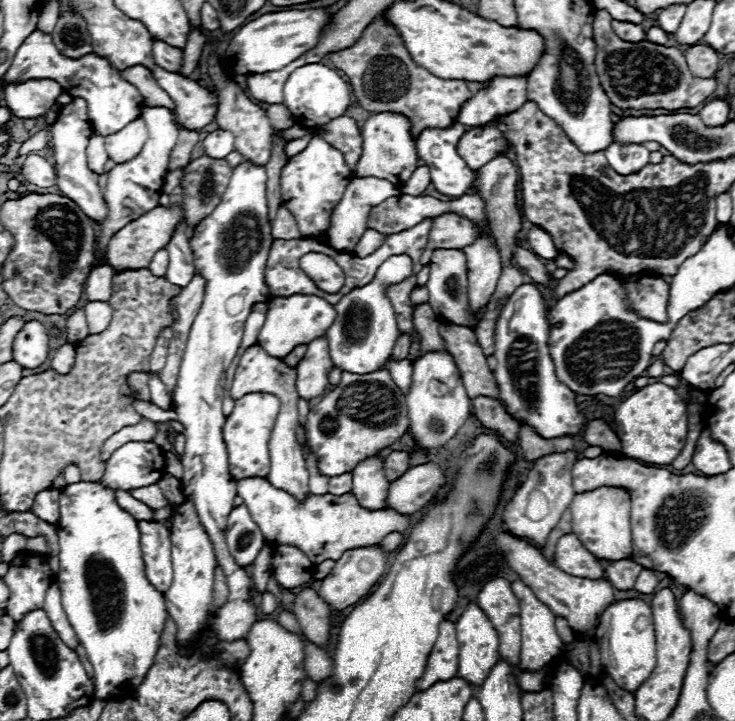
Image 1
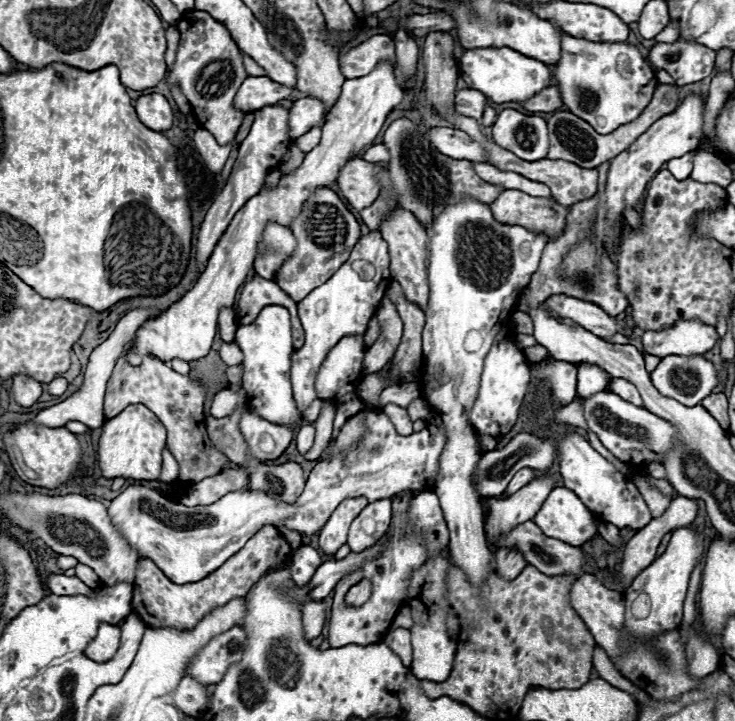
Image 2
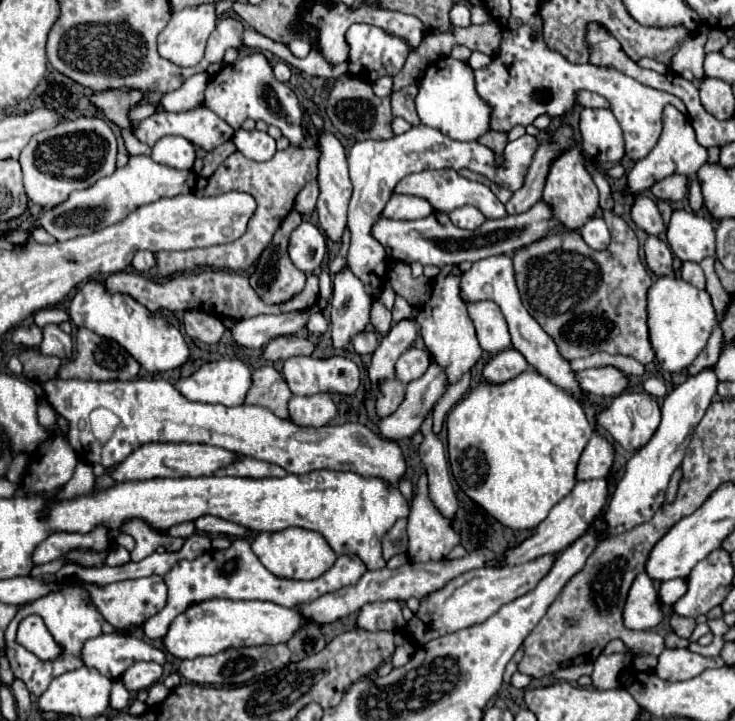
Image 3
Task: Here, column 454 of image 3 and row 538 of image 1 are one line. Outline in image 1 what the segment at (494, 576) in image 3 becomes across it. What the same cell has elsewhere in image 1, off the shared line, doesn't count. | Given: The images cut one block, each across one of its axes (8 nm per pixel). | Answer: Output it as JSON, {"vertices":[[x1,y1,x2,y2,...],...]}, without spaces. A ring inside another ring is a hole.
{"vertices":[[596,488,592,492,576,494,572,504,572,534,578,536,582,546,598,560,626,560,632,554,630,532,630,496,620,488]]}

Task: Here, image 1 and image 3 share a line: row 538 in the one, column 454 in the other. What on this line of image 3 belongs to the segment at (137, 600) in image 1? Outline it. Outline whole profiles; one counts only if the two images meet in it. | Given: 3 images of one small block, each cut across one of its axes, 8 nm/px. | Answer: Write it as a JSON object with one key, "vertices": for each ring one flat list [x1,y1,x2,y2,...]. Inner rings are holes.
{"vertices":[[452,56,438,58,436,62,432,62,432,66,426,68,418,84,416,110,422,124,440,130,452,140,478,140,490,130,488,122,492,108,476,92,474,70,466,62,460,62]]}

